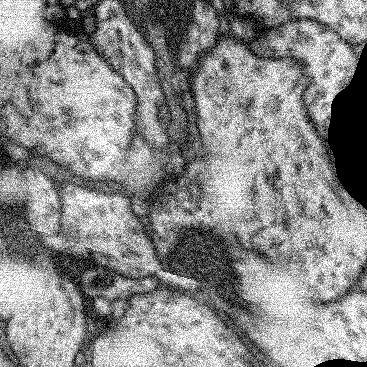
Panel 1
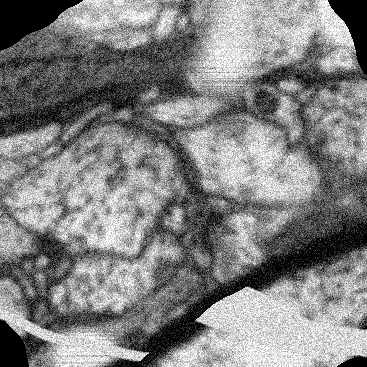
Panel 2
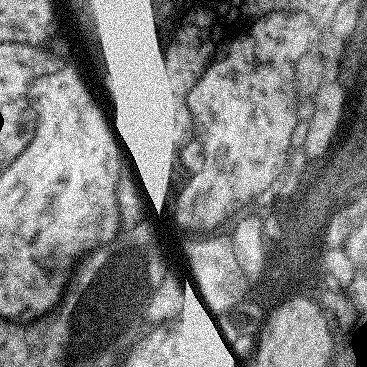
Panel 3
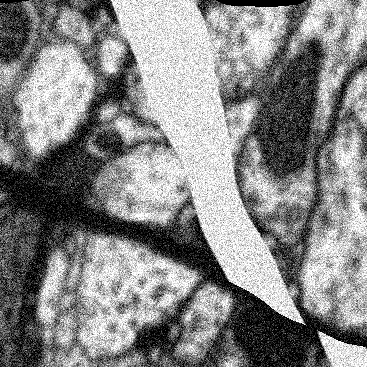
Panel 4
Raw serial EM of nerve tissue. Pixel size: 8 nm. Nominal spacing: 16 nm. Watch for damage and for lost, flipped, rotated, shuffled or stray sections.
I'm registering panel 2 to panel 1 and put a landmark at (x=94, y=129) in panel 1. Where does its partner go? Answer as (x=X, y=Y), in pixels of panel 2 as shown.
(x=135, y=182)

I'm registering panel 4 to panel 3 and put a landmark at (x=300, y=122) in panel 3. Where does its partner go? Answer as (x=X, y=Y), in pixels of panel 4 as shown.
(x=72, y=287)

